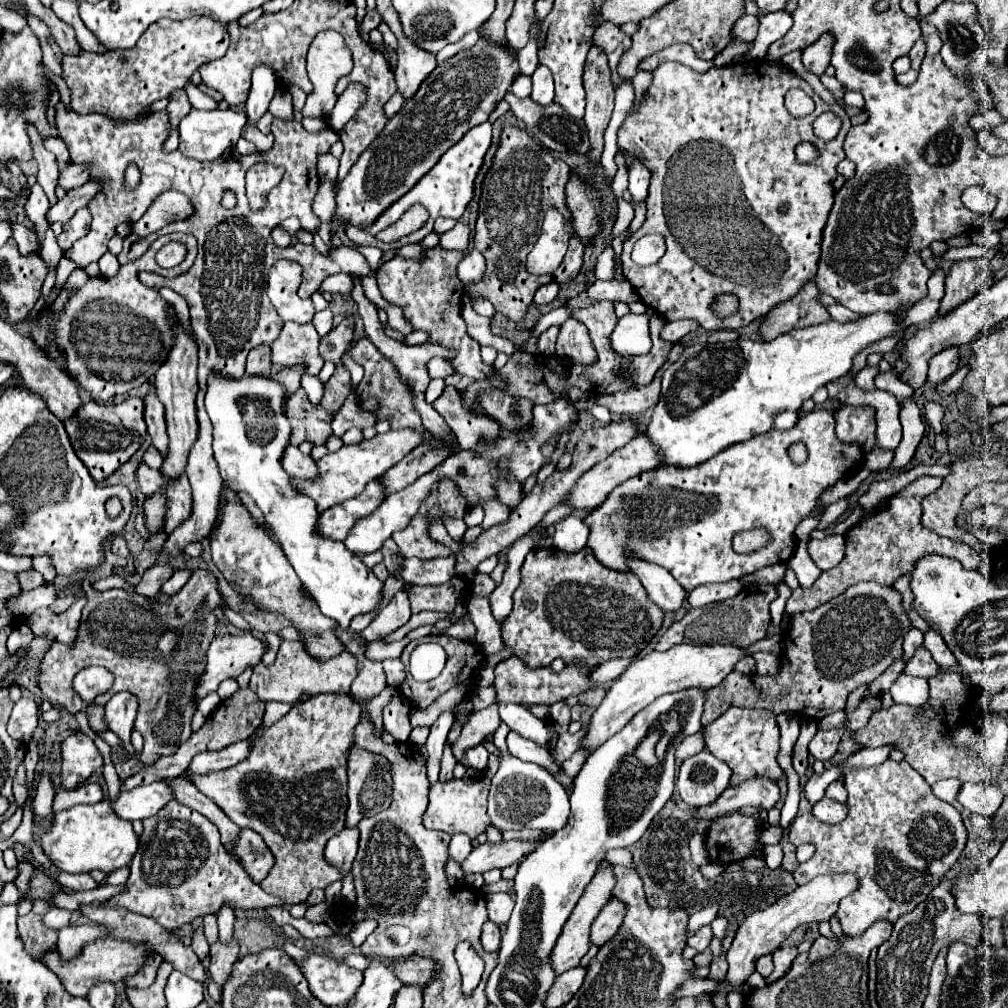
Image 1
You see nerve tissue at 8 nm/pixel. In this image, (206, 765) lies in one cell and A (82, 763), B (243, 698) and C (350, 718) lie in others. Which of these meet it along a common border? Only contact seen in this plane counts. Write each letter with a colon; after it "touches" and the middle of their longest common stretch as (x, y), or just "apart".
A: apart
B: touches (214, 751)
C: touches (225, 768)

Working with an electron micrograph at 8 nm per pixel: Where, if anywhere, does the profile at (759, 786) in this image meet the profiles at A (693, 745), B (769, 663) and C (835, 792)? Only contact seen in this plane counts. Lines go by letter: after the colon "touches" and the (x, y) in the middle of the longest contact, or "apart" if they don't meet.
A: apart
B: apart
C: apart

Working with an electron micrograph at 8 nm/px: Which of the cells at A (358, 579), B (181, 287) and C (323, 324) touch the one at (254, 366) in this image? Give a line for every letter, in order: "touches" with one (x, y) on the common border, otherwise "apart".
A: touches (258, 375)
B: touches (247, 355)
C: apart

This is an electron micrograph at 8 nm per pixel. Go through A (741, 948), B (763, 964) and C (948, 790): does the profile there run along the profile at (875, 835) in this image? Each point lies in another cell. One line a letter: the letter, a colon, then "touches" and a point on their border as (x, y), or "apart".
A: touches (832, 874)
B: apart
C: touches (939, 798)

